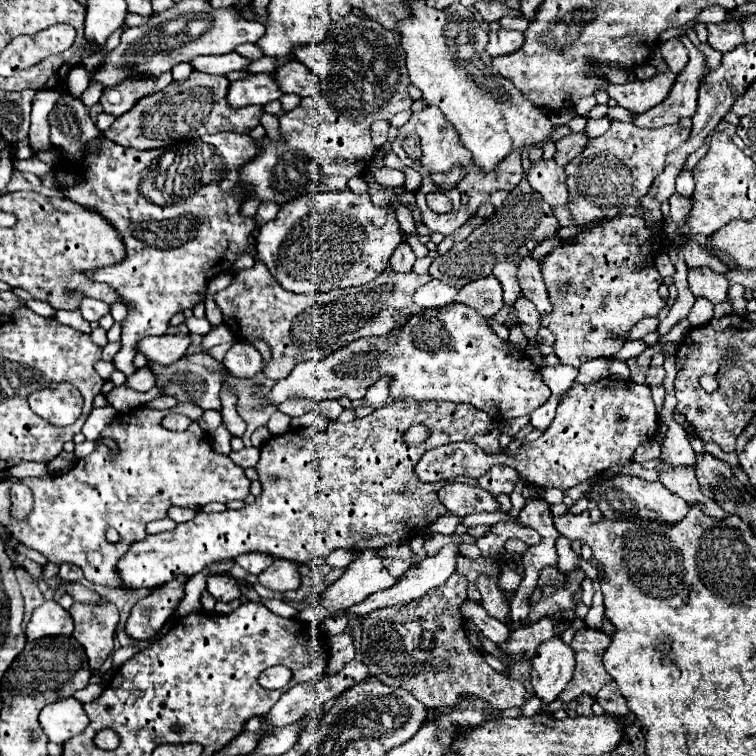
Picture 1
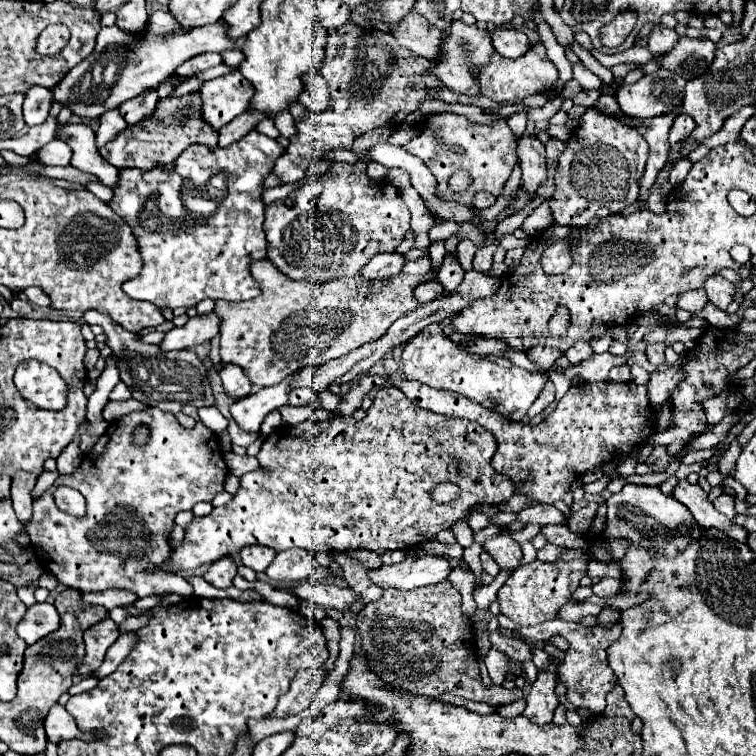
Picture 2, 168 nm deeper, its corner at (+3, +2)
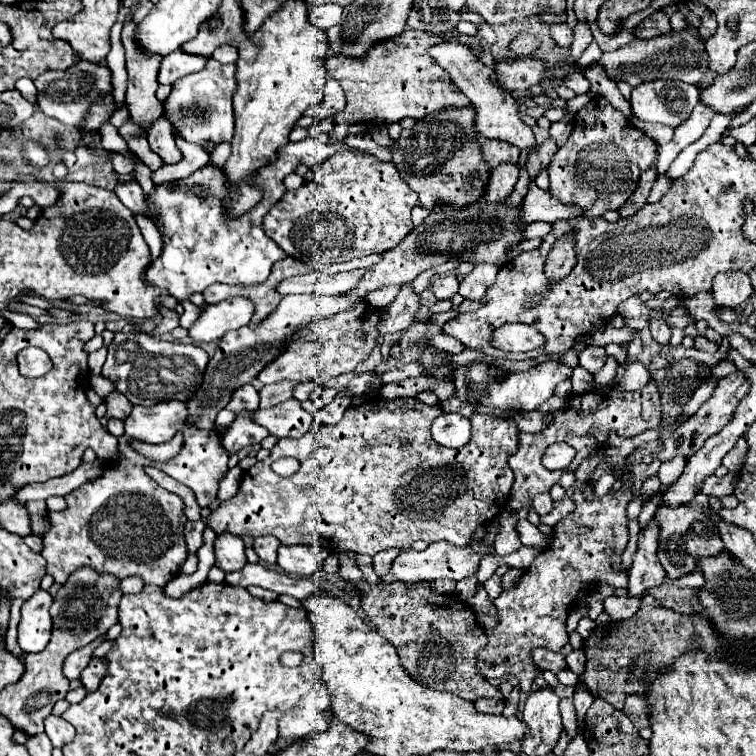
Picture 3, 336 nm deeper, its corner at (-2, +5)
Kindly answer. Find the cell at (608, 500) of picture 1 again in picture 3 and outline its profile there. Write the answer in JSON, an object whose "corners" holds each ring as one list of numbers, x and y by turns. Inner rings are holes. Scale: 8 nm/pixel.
{"corners":[[662,507,662,511,658,511,658,519,662,519,658,559,668,579,672,581,694,573,698,569,698,559,716,557,724,551,718,527,712,523,712,519,708,519,706,513,702,513,696,507,676,507,674,511,670,511,670,507]]}

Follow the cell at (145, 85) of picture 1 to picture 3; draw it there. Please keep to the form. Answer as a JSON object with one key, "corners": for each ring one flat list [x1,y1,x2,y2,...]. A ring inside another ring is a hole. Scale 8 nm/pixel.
{"corners":[[166,117,158,119,158,123,154,123,154,127,150,129,150,135,148,135,148,143,150,143,150,149,156,155,160,155,166,165,174,165,182,159,182,151,176,147,176,141,170,131,170,123,166,123]]}

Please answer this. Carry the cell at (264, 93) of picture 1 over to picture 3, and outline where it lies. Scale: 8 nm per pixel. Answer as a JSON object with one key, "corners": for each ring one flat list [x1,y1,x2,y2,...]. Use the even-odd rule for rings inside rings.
{"corners":[[208,59,204,69,198,73,190,73,176,83,172,83,172,91,166,97,164,115,172,123,174,137,206,147,208,143,226,143,232,141,234,123,232,123,232,95,236,91,236,75,234,65,222,65,216,59]]}

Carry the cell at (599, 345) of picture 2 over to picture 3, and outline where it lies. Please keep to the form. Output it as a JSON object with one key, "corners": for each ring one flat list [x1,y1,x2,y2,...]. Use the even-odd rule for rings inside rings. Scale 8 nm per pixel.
{"corners":[[586,347,578,355,578,359,580,359,580,367,584,367,590,373,596,373,596,371,600,371,604,367,608,355,606,355,606,351,602,347]]}

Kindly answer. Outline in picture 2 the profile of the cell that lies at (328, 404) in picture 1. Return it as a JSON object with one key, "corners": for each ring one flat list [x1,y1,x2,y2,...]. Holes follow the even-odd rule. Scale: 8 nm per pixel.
{"corners":[[297,388,293,390,293,394,289,396,290,406,319,406,319,400,317,400,317,392,313,392,311,388]]}

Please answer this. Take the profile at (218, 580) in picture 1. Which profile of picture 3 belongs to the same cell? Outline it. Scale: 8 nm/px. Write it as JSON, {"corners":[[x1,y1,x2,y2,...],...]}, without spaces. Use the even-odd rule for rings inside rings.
{"corners":[[222,533,216,537,214,555,216,555,216,565,224,569,226,573,240,571,240,567,246,565,244,541,242,537,232,535,232,533]]}

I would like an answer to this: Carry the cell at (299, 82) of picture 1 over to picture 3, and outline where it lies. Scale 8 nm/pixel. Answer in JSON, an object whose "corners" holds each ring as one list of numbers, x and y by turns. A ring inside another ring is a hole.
{"corners":[[328,79,322,101,318,105,314,105,312,109,308,109,308,115,314,115,318,119,328,119,328,117,336,115,338,111,342,111,344,107,346,107,346,99,344,99,344,91,342,91,340,83,334,79]]}

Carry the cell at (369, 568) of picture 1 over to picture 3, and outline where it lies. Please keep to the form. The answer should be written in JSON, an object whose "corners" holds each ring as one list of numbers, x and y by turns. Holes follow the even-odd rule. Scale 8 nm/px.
{"corners":[[482,539,472,543,472,545,466,545,466,547,454,547,452,543,438,541,438,543,428,545,424,551,404,551,404,553,400,553,392,563,392,573,404,583,432,581,432,579,444,579,444,577,460,581,460,579,470,577,478,571,480,559,486,553,494,553,494,545,486,545]]}

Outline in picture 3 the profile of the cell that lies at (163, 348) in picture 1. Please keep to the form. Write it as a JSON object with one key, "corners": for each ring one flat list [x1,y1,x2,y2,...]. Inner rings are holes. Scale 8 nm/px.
{"corners":[[230,297,216,305,208,305,206,311,190,327,194,341,220,341,228,331,248,325,254,315,254,303,246,297]]}

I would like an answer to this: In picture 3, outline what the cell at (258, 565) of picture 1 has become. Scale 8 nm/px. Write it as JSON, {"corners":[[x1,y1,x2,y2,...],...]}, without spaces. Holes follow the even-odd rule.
{"corners":[[262,535,254,539,254,551,266,563,276,563,278,547,280,547,280,541,274,535]]}

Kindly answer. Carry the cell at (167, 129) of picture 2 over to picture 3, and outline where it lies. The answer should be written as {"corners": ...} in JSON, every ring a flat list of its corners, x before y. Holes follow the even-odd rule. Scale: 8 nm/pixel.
{"corners":[[112,155,112,163,114,163,114,171,120,175,130,173,134,169,134,159,124,157,124,155]]}

